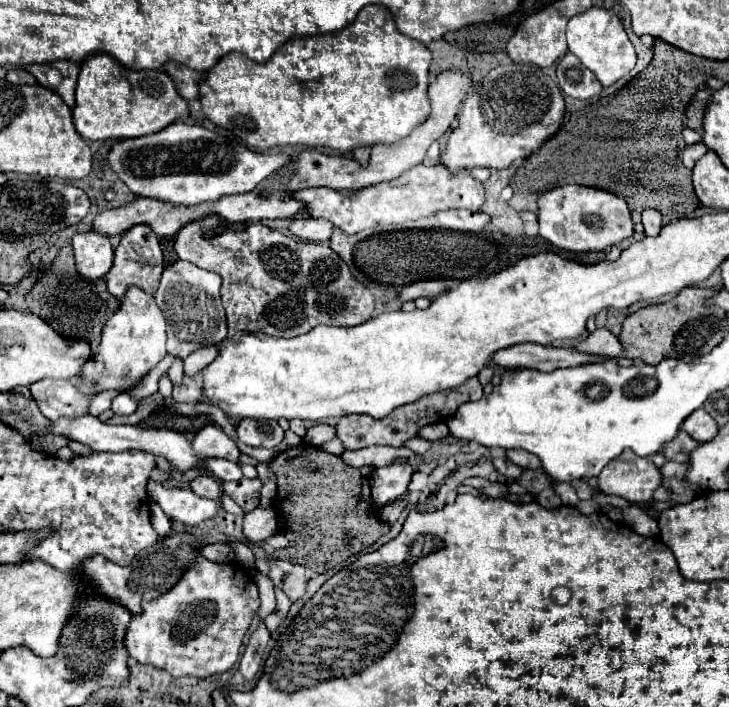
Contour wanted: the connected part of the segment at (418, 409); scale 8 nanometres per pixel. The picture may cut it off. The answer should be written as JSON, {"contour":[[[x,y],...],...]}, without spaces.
{"contour":[[[468,378],[468,382],[460,384],[456,390],[442,390],[438,394],[428,394],[408,406],[398,406],[392,414],[376,420],[368,414],[356,414],[356,416],[344,416],[336,422],[336,430],[338,430],[338,438],[344,442],[344,446],[348,450],[358,450],[358,448],[366,448],[366,446],[374,446],[374,444],[386,444],[386,446],[402,446],[408,438],[416,436],[416,432],[432,422],[442,422],[446,418],[452,416],[452,412],[470,400],[480,400],[482,398],[482,384],[478,382],[478,378]]]}

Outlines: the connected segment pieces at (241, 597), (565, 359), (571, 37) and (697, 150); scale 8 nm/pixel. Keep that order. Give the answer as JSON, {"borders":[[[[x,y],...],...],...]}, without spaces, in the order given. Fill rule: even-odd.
{"borders":[[[[198,556],[196,562],[182,574],[180,582],[176,582],[166,594],[162,594],[156,600],[142,602],[142,612],[132,618],[126,634],[128,654],[136,658],[140,664],[152,664],[156,668],[170,672],[174,678],[178,676],[208,678],[212,674],[226,672],[238,660],[242,640],[258,608],[260,608],[258,588],[240,564],[236,562],[218,564]]],[[[540,344],[508,346],[508,350],[498,350],[492,356],[492,362],[500,368],[534,368],[540,372],[552,372],[556,368],[578,366],[594,360],[598,362],[604,358],[592,358],[590,354],[582,354],[570,348],[554,348]]],[[[592,6],[590,10],[576,14],[568,22],[566,36],[568,36],[568,50],[576,54],[588,70],[594,72],[594,76],[600,80],[604,88],[626,76],[636,64],[636,50],[628,40],[628,34],[624,32],[622,20],[612,10]]],[[[698,142],[698,144],[692,144],[692,146],[686,146],[684,152],[682,152],[682,156],[684,156],[684,166],[686,166],[686,168],[694,168],[696,160],[698,160],[700,156],[704,156],[706,150],[708,150],[708,148],[706,148],[704,142]]]]}

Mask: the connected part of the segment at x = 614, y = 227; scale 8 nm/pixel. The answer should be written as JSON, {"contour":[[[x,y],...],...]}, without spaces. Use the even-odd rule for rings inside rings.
{"contour":[[[578,184],[558,186],[544,192],[538,198],[538,222],[540,236],[544,240],[570,252],[592,252],[604,250],[608,246],[618,246],[634,232],[634,222],[630,218],[626,200],[612,192]]]}

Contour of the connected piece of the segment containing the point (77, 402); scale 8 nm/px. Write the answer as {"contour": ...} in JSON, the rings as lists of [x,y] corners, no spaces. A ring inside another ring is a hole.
{"contour":[[[44,378],[40,382],[30,384],[30,392],[40,412],[48,420],[56,420],[60,416],[78,418],[88,414],[90,398],[84,398],[84,394],[80,394],[80,390],[76,390],[74,382],[70,380]]]}

